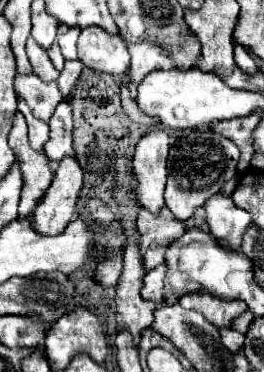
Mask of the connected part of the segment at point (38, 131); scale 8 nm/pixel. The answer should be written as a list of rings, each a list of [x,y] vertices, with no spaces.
[[[18,100],[18,110],[26,116],[26,122],[28,122],[28,134],[30,134],[30,146],[44,154],[44,144],[48,140],[48,124],[42,122],[42,120],[36,120],[30,112],[30,108],[26,108],[26,104],[22,104],[22,100]]]

